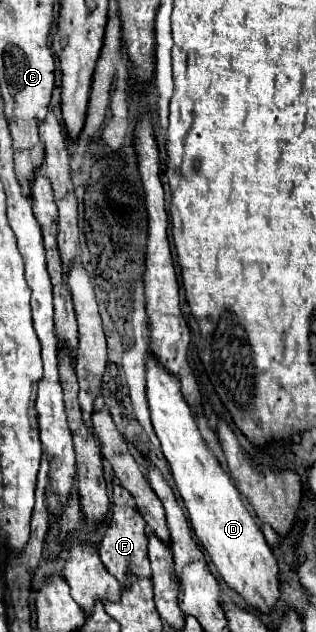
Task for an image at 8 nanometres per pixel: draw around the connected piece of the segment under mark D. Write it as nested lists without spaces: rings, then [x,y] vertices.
[[[147,351],[147,403],[155,435],[161,443],[165,459],[169,461],[177,491],[189,511],[189,521],[197,539],[211,555],[211,561],[221,577],[239,595],[243,595],[249,605],[265,613],[271,611],[281,595],[275,555],[267,545],[255,517],[251,517],[243,505],[241,493],[231,475],[221,467],[201,437],[195,415],[181,393],[179,377],[167,371],[151,351]]]

